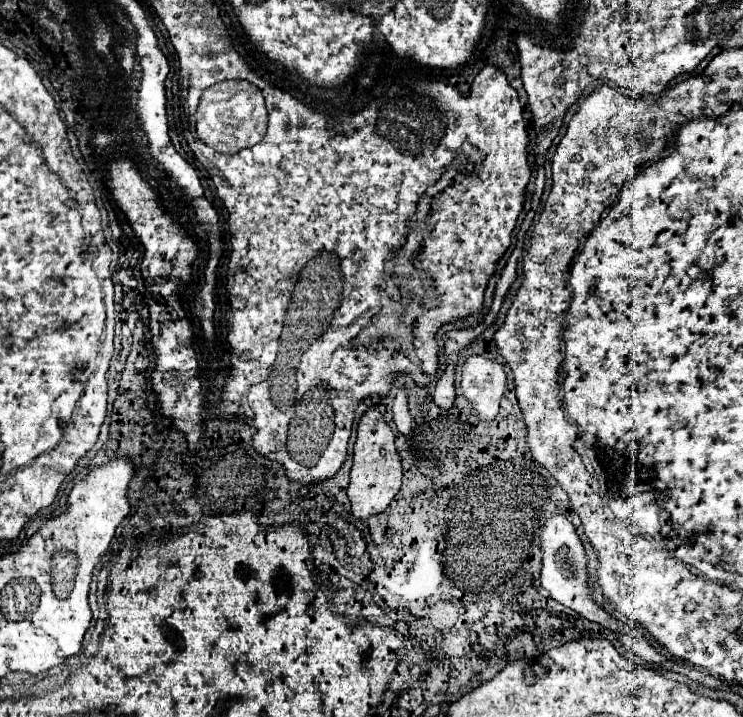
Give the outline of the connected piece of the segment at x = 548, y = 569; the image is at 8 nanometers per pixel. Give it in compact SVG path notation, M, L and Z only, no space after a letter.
M554 515L546 521L544 529L542 529L542 587L552 595L552 599L556 599L558 603L562 603L564 607L576 611L578 615L594 621L594 623L600 623L602 627L614 631L618 635L618 639L632 651L636 653L638 657L642 657L646 663L652 663L652 665L660 665L664 669L670 669L670 671L676 671L680 675L686 675L690 677L692 681L698 681L700 685L708 685L712 689L718 689L718 679L710 677L706 671L700 671L700 669L694 669L686 663L678 663L678 661L672 661L668 659L666 655L662 655L656 647L650 645L648 639L642 637L642 629L634 629L632 625L616 619L612 613L608 613L602 605L598 605L590 593L590 587L588 587L588 569L586 569L586 553L584 553L584 547L582 547L582 541L580 537L576 535L576 529L574 525L562 517L562 515Z

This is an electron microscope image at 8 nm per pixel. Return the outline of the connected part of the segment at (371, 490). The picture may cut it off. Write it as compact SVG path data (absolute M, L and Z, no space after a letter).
M368 409L358 425L358 437L354 445L354 465L348 485L350 513L358 519L368 519L370 515L382 513L400 491L400 481L402 465L394 445L394 433L390 425L384 421L382 413L378 413L376 409Z

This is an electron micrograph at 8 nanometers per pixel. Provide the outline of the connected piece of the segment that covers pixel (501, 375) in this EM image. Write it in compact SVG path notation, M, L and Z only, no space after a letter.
M470 357L464 363L464 371L484 371L486 375L464 375L462 393L472 403L472 409L482 421L490 421L498 415L500 399L506 391L506 371L498 361L484 357Z

